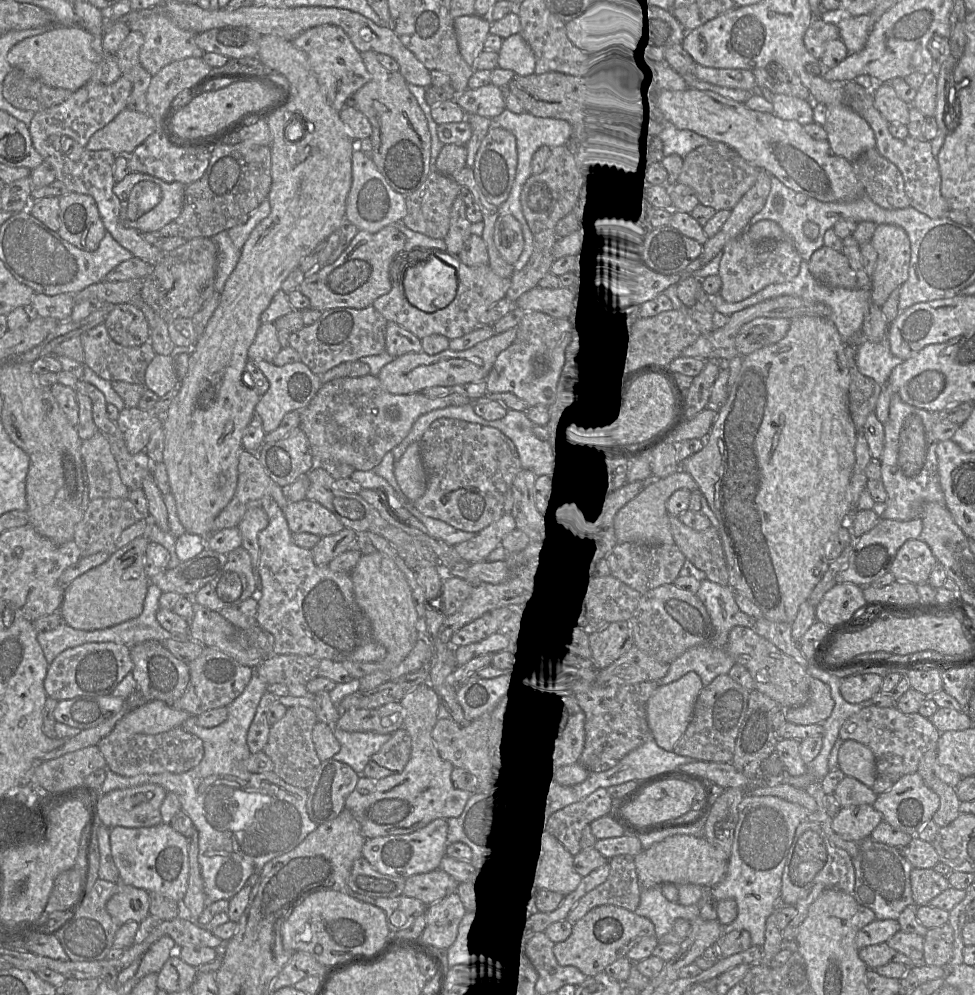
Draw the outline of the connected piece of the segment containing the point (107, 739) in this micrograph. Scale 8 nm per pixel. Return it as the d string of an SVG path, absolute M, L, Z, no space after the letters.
M182 726L155 735L131 733L121 728L114 728L98 742L97 746L107 766L114 773L126 777L164 772L184 773L196 767L204 755L203 741L185 731Z

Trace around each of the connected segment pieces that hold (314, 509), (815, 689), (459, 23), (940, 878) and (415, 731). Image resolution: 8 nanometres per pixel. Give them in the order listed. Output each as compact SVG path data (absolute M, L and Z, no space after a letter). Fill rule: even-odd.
M308 499L289 501L283 508L283 514L292 534L305 532L322 538L337 534L345 528L330 510Z
M811 677L809 700L802 706L785 709L785 718L800 725L822 724L831 715L834 704L829 686Z
M465 15L453 19L460 54L471 66L485 49L484 42L490 33L489 17Z
M913 868L910 872L913 903L927 905L930 900L950 887L947 877L933 868Z
M423 684L408 693L401 704L405 709L403 728L409 733L412 742L406 767L398 774L381 779L360 775L355 789L345 801L345 809L360 823L366 839L408 834L435 819L459 817L471 798L471 794L454 786L451 780L454 766L441 758L432 738L441 704L439 695L429 685Z

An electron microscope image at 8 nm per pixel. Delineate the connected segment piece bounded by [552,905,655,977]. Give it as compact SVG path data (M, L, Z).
M600 905L573 923L570 936L562 942L554 943L552 952L561 966L574 966L589 977L625 957L639 941L650 936L655 936L655 928L648 918L615 905Z

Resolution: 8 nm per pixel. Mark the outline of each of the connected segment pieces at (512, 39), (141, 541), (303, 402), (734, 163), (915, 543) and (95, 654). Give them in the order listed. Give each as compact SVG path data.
M520 33L505 38L498 55L498 68L512 70L519 76L535 73L534 52Z
M139 537L117 550L110 558L74 579L64 592L59 609L63 621L74 629L100 630L136 618L143 611L150 585L144 570L144 558L149 540Z
M253 361L269 382L269 388L263 394L257 405L255 413L259 415L264 432L274 431L281 423L283 417L292 411L300 411L315 397L322 383L320 376L314 374L304 363L297 362L284 366L275 366L265 361Z
M708 141L683 157L677 181L690 187L701 204L716 211L731 210L756 183L760 171L723 142Z
M909 539L897 551L890 567L896 581L916 585L928 583L930 573L938 563L929 545L922 539Z
M91 642L68 648L49 664L44 680L47 696L60 700L87 695L108 695L132 671L130 648L115 642Z

